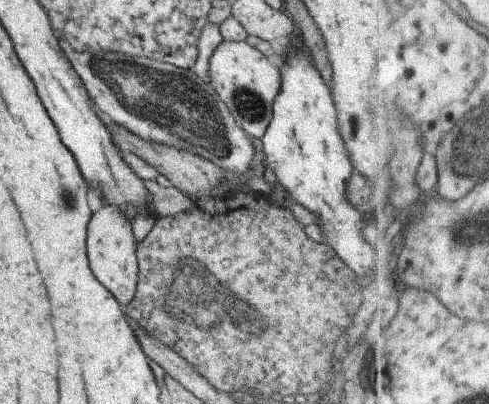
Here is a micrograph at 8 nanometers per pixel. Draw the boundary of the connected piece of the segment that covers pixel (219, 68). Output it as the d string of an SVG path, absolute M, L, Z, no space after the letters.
M223 40L212 51L208 67L209 83L229 108L240 129L261 139L272 120L274 99L279 95L279 65L243 40Z

